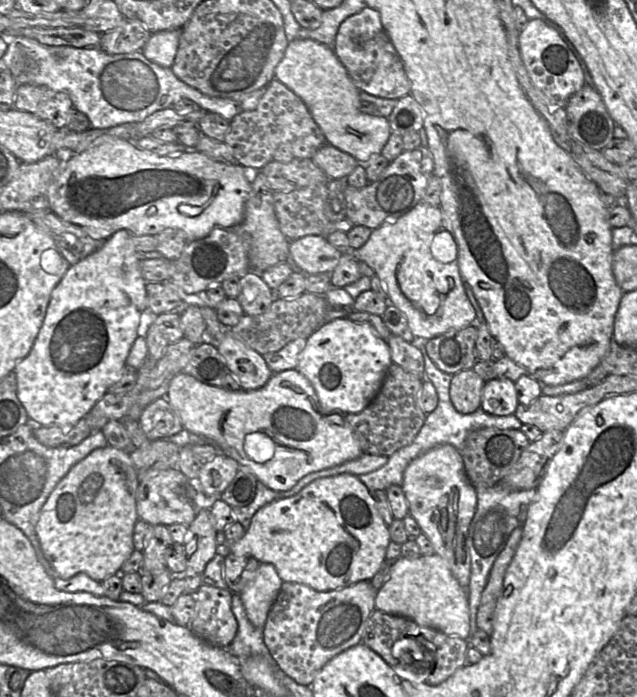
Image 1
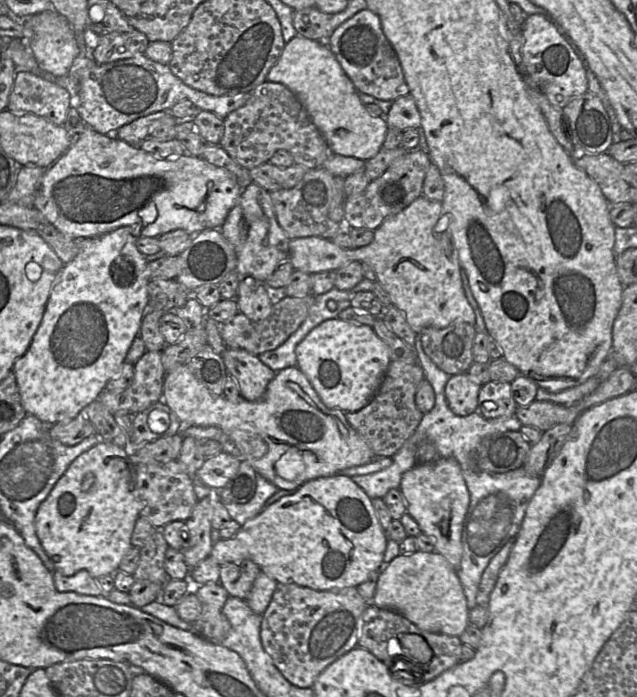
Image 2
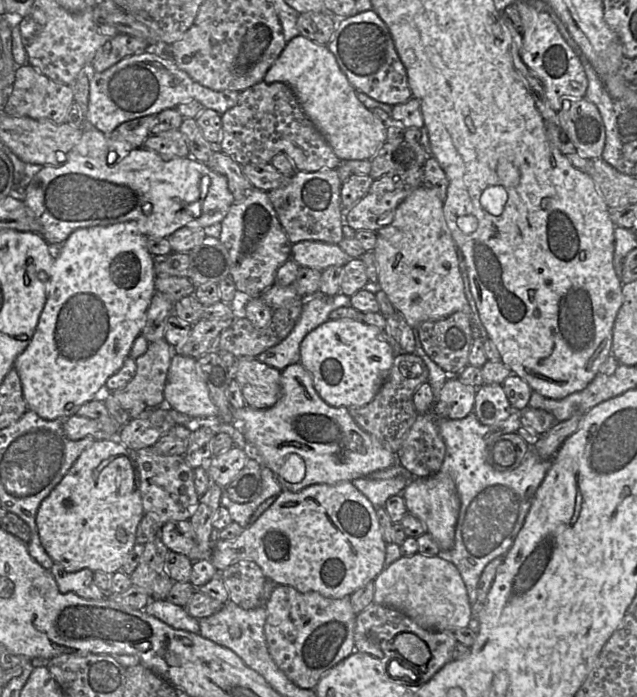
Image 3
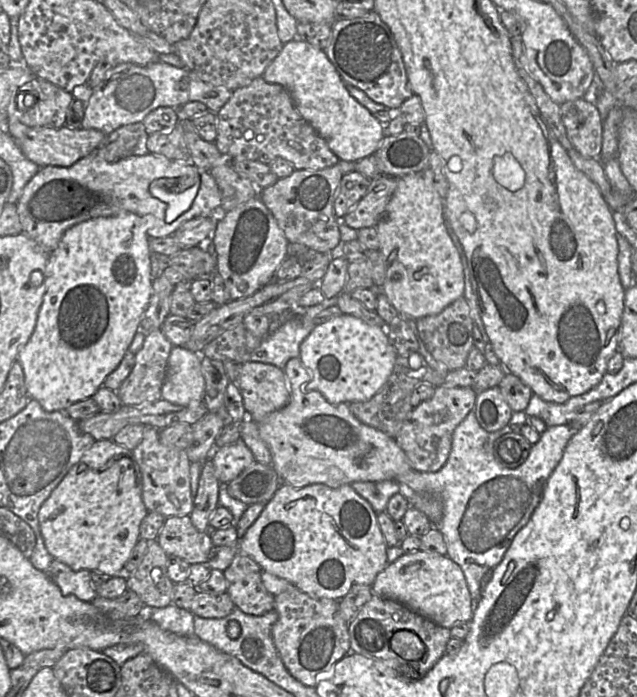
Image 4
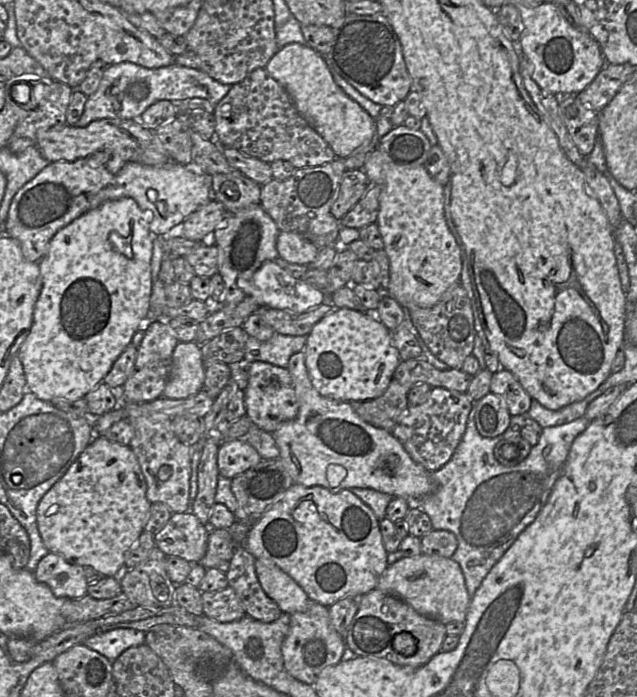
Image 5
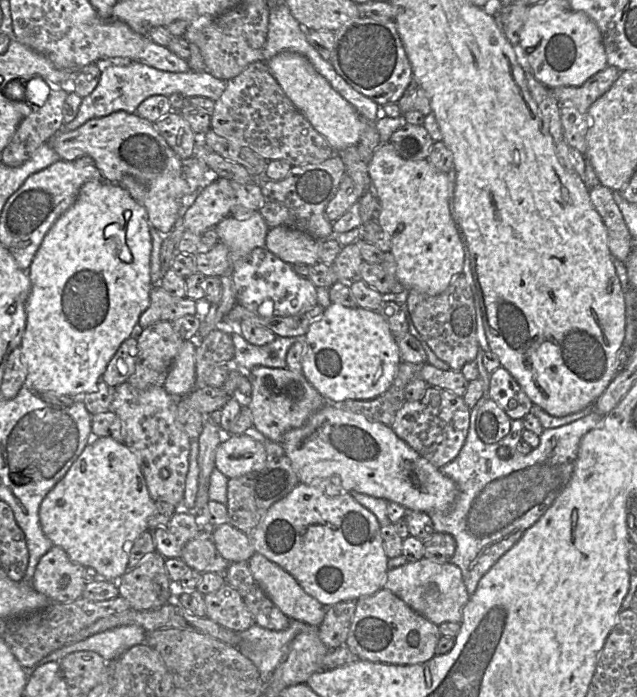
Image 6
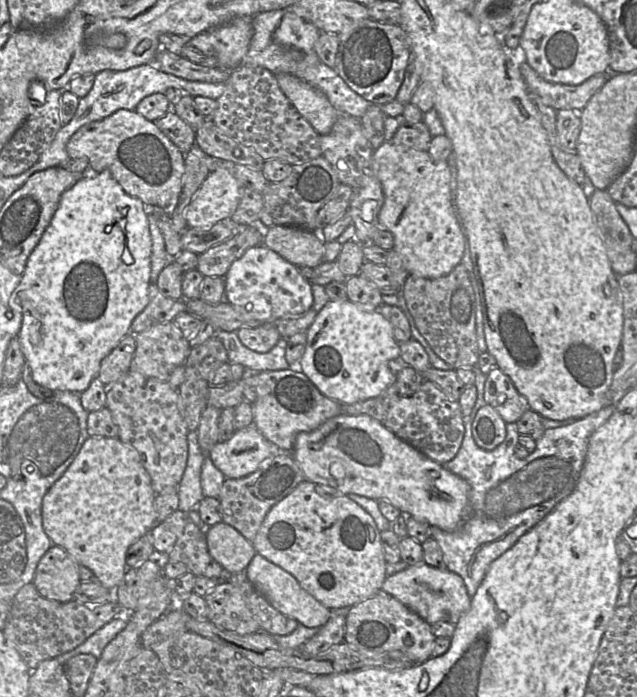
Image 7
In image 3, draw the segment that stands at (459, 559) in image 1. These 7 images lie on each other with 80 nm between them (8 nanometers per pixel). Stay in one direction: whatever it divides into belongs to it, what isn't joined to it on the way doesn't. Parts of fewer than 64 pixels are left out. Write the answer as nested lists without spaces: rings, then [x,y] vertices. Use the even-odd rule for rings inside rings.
[[[442,472],[428,477],[414,477],[401,495],[408,512],[421,521],[426,531],[439,545],[441,552],[449,552],[454,546],[456,524],[460,511],[460,499],[452,477],[448,473]]]

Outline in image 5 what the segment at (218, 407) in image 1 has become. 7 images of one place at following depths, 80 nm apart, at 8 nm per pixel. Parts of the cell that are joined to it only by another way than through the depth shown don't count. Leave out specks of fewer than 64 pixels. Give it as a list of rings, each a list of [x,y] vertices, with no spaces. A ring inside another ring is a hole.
[[[179,342],[172,355],[169,377],[163,397],[185,399],[197,394],[204,387],[204,361],[201,345],[193,342]],[[304,351],[297,352],[289,358],[287,369],[294,381],[299,410],[295,418],[283,422],[271,434],[279,448],[279,458],[295,484],[322,486],[331,492],[349,488],[369,488],[409,501],[418,501],[432,492],[431,472],[412,460],[392,432],[364,421],[349,402],[324,397],[314,388],[305,365]]]

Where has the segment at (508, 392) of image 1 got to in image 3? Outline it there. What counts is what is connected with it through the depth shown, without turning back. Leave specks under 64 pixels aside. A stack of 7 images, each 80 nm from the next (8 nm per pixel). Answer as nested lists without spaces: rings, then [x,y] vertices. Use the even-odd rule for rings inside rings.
[[[491,384],[477,388],[474,413],[481,424],[491,426],[505,421],[513,412],[502,385]]]

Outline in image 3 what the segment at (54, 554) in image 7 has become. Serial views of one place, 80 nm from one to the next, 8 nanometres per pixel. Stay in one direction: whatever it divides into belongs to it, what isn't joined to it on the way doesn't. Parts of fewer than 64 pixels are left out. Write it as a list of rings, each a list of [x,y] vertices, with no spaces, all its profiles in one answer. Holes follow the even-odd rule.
[[[60,564],[53,565],[51,573],[55,578],[59,591],[63,594],[73,592],[79,597],[92,600],[103,600],[108,591],[102,591],[94,582],[94,572],[82,569],[77,572],[67,572]]]

